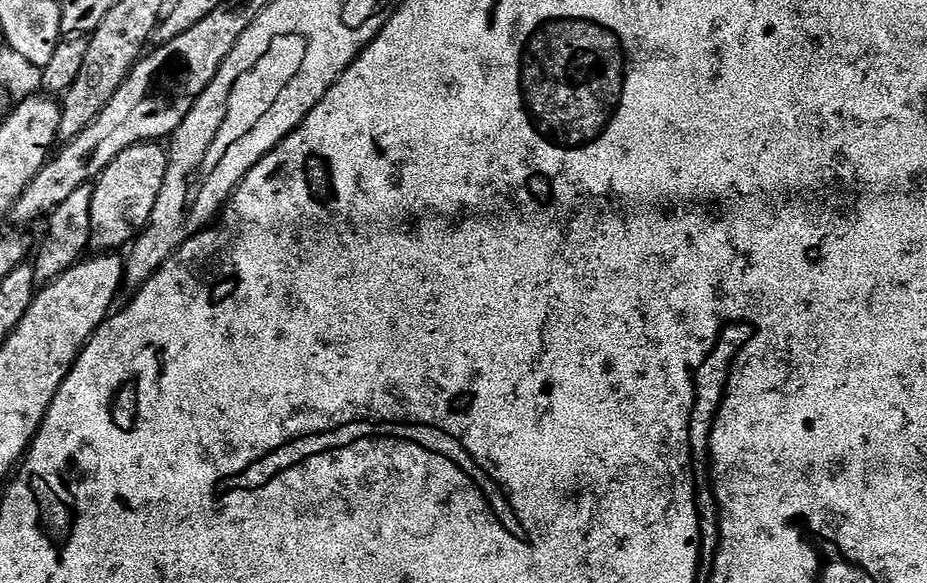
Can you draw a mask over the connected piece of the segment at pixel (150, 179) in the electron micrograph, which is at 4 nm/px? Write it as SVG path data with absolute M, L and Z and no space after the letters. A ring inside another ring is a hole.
M160 142L130 146L130 150L122 150L122 154L118 154L118 158L106 166L92 189L88 246L93 253L112 254L120 250L116 248L127 249L140 235L154 214L167 169L168 152Z

